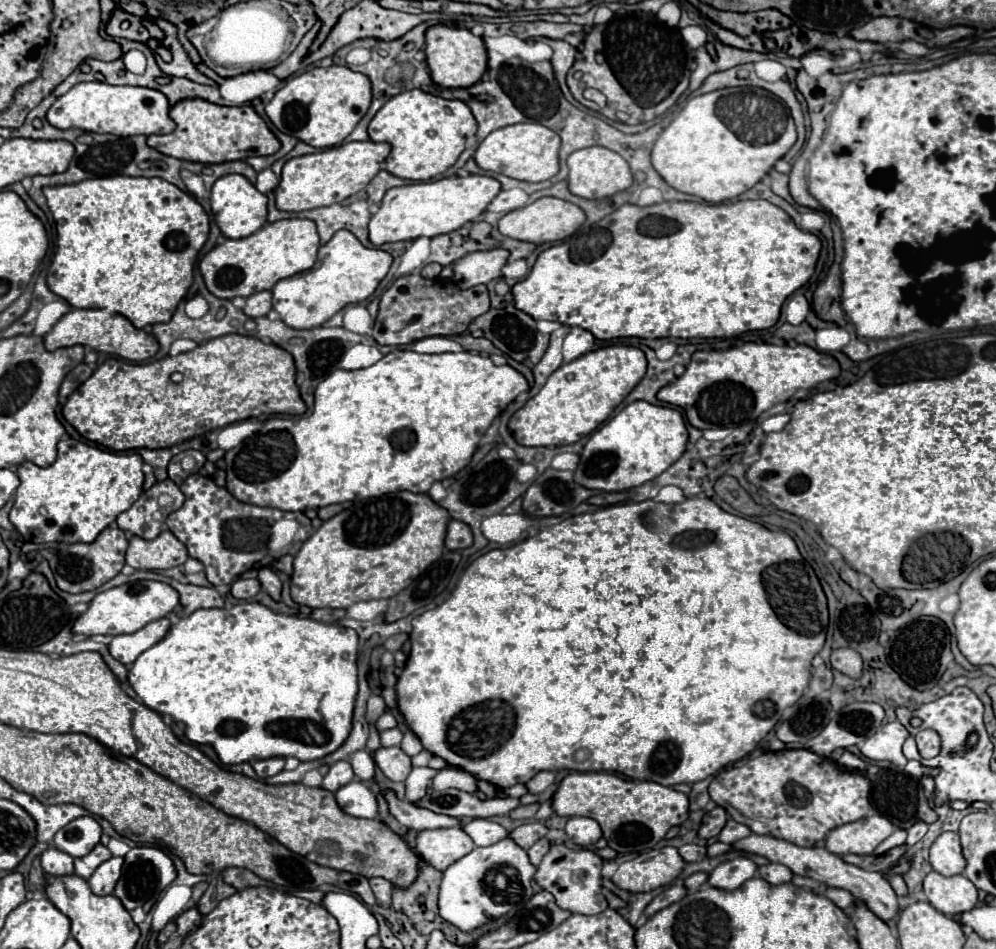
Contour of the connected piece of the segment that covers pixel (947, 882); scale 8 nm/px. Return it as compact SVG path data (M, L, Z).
M932 871L924 879L924 895L934 909L948 917L970 911L978 905L978 889L964 875L944 877Z

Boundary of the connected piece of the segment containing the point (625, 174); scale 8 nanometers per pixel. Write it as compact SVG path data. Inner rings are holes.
M588 147L588 149L580 149L574 151L568 157L568 189L572 195L584 197L584 199L606 199L612 197L620 191L626 191L632 185L632 171L628 167L628 163L624 161L624 157L620 157L618 153L606 149L606 147Z

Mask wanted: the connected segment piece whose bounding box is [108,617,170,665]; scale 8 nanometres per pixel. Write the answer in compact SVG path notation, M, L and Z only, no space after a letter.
M164 617L164 619L148 623L146 627L142 627L136 633L116 635L112 639L112 643L108 645L110 655L124 665L132 665L140 653L144 653L146 649L156 645L166 635L168 627L170 627L170 619Z

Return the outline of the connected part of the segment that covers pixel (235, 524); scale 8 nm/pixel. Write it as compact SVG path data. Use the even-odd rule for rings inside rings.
M200 473L190 475L180 485L186 501L184 505L174 511L166 519L166 527L186 545L188 555L198 559L204 565L204 573L208 581L218 585L232 583L238 575L242 575L248 569L262 569L272 565L282 555L296 555L300 545L314 533L310 519L304 513L286 513L274 507L260 507L252 503L242 503L236 497L232 497L226 487L218 487L214 479L204 477ZM278 519L296 519L300 523L300 529L292 541L292 545L284 547L282 551L272 551L268 547L270 541L270 527Z

